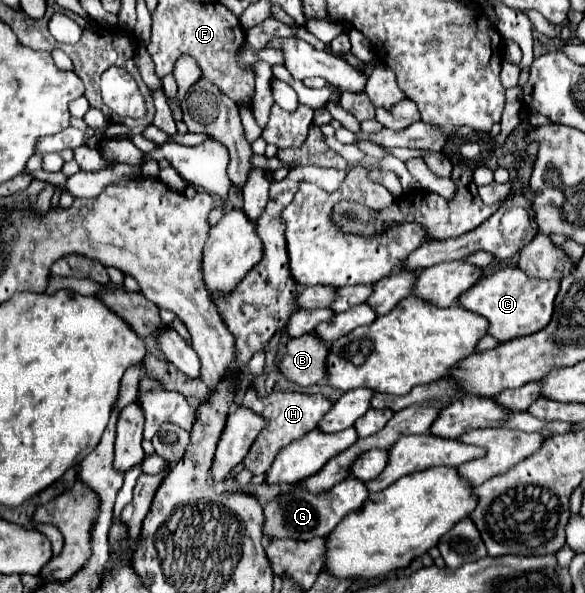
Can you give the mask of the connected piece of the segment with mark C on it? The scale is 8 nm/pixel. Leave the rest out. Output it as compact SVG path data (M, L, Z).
M503 268L481 278L475 286L465 290L459 298L459 304L489 320L487 334L493 336L497 342L513 340L519 336L535 334L547 326L553 314L553 302L559 292L559 280L537 280L527 278L519 268Z

